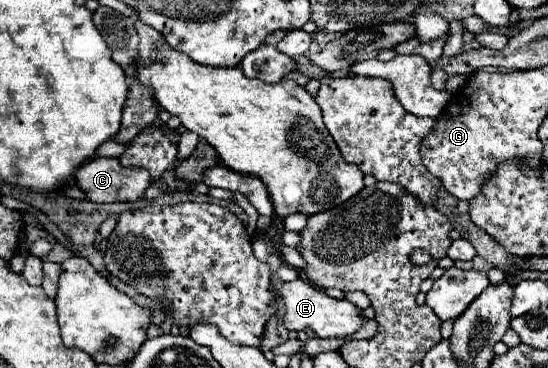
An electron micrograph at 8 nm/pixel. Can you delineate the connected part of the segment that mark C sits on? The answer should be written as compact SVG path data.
M95 157L75 171L75 183L93 203L113 203L113 201L137 201L149 187L149 177L145 173L129 173L121 169L117 159Z

